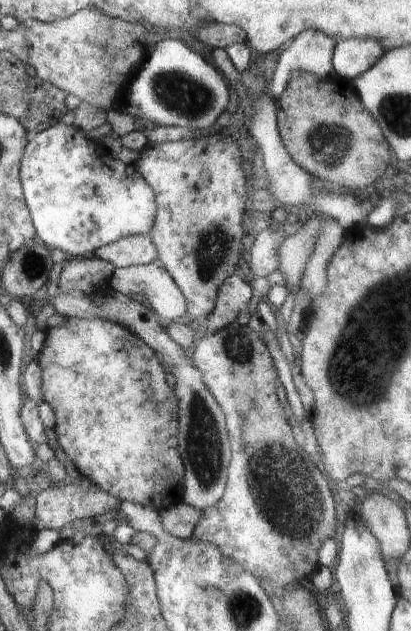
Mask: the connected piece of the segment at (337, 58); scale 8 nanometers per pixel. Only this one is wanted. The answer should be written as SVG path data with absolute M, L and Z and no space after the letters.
M374 39L336 41L332 59L334 73L354 81L374 66L385 52Z

